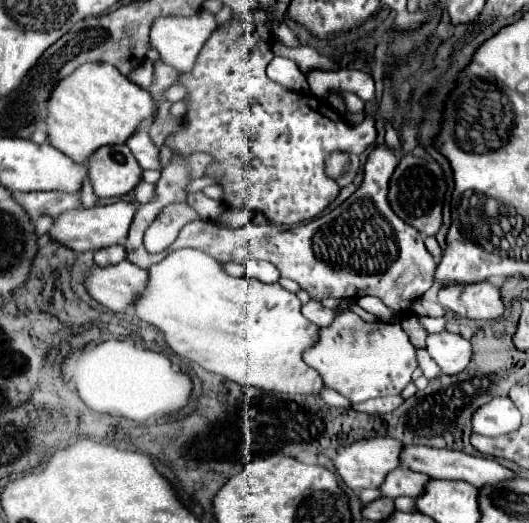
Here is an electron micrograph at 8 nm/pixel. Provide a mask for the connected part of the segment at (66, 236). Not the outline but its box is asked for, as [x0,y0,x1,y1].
[47,202,137,252]

